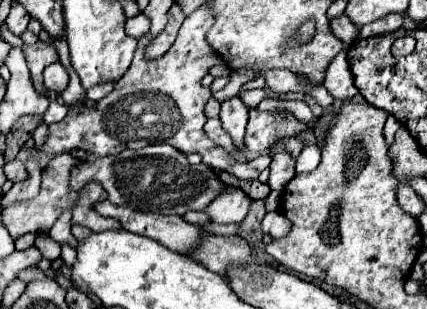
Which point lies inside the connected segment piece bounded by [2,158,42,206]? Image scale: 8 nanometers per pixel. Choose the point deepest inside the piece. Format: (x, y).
(29, 188)

